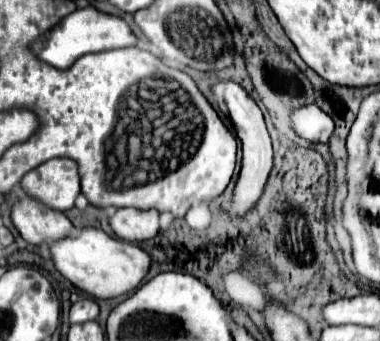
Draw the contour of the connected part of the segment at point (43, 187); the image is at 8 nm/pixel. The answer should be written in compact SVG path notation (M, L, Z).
M53 158L27 172L21 180L25 194L39 198L39 202L53 210L71 210L81 192L77 164L71 158Z

